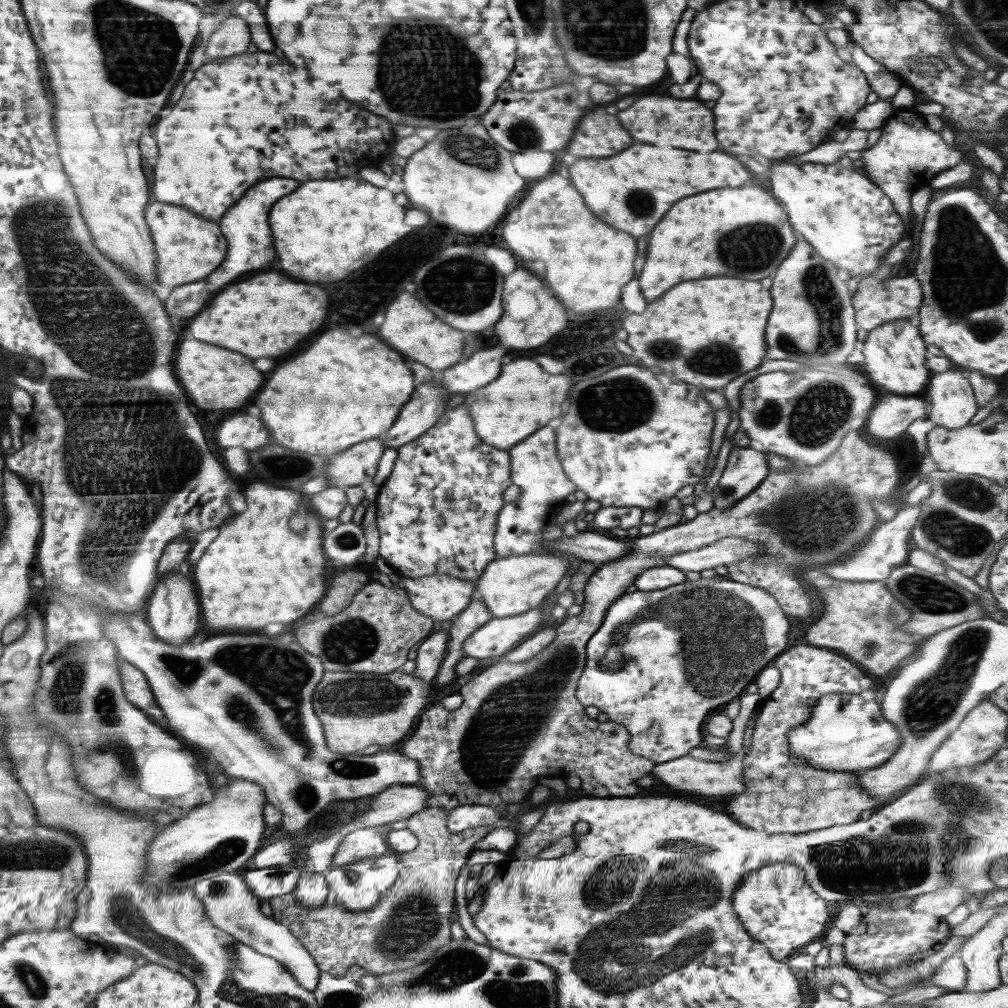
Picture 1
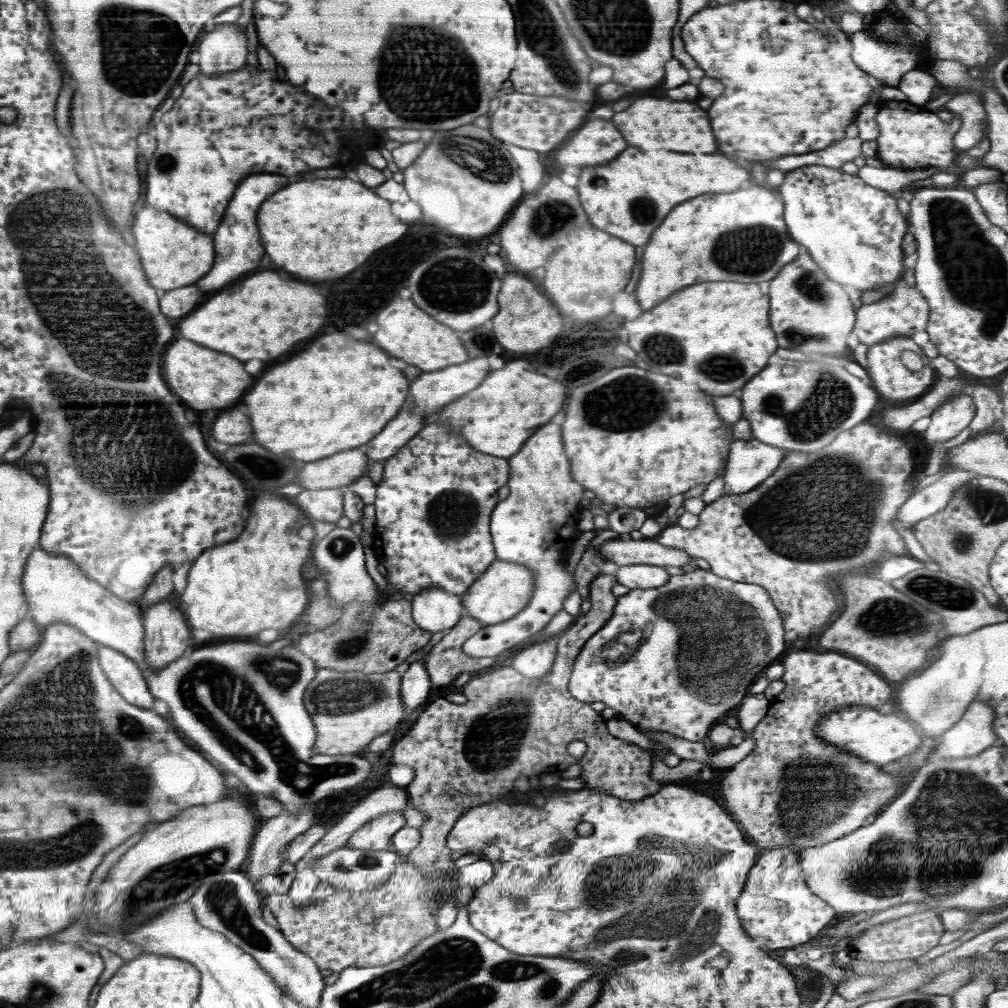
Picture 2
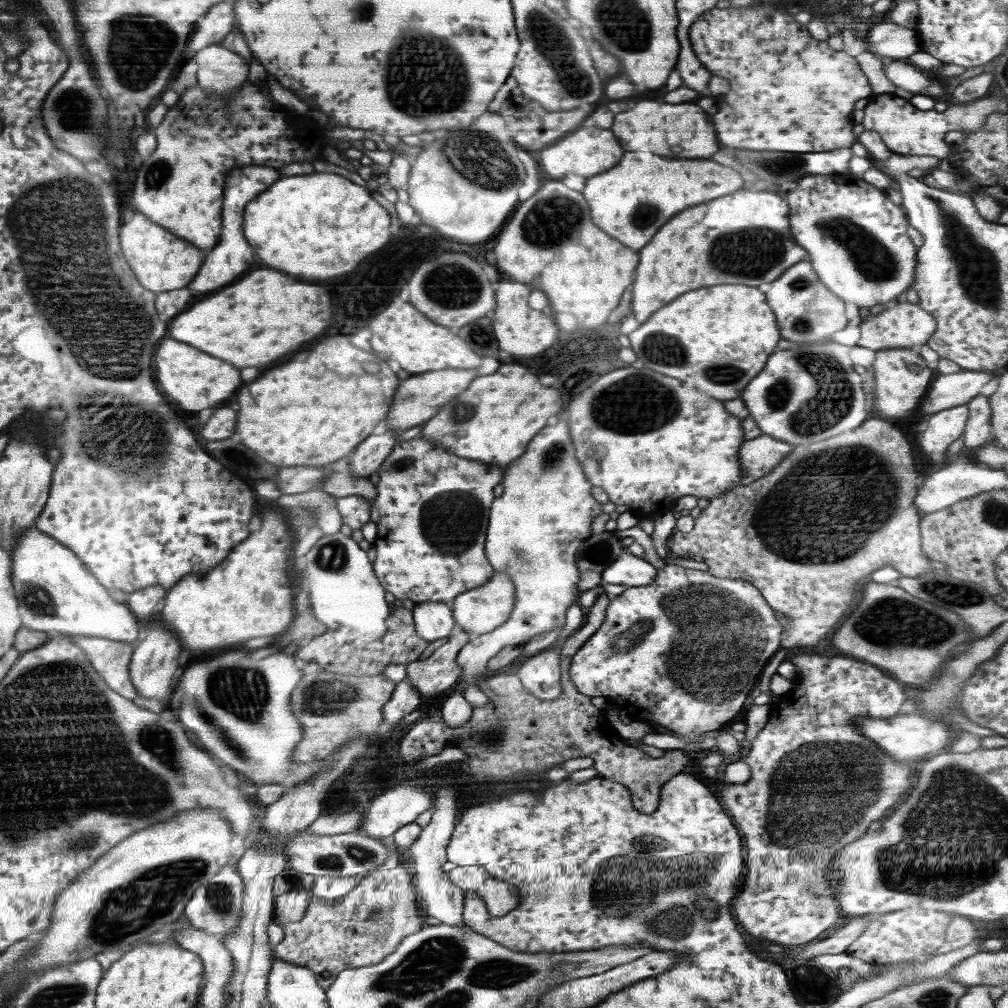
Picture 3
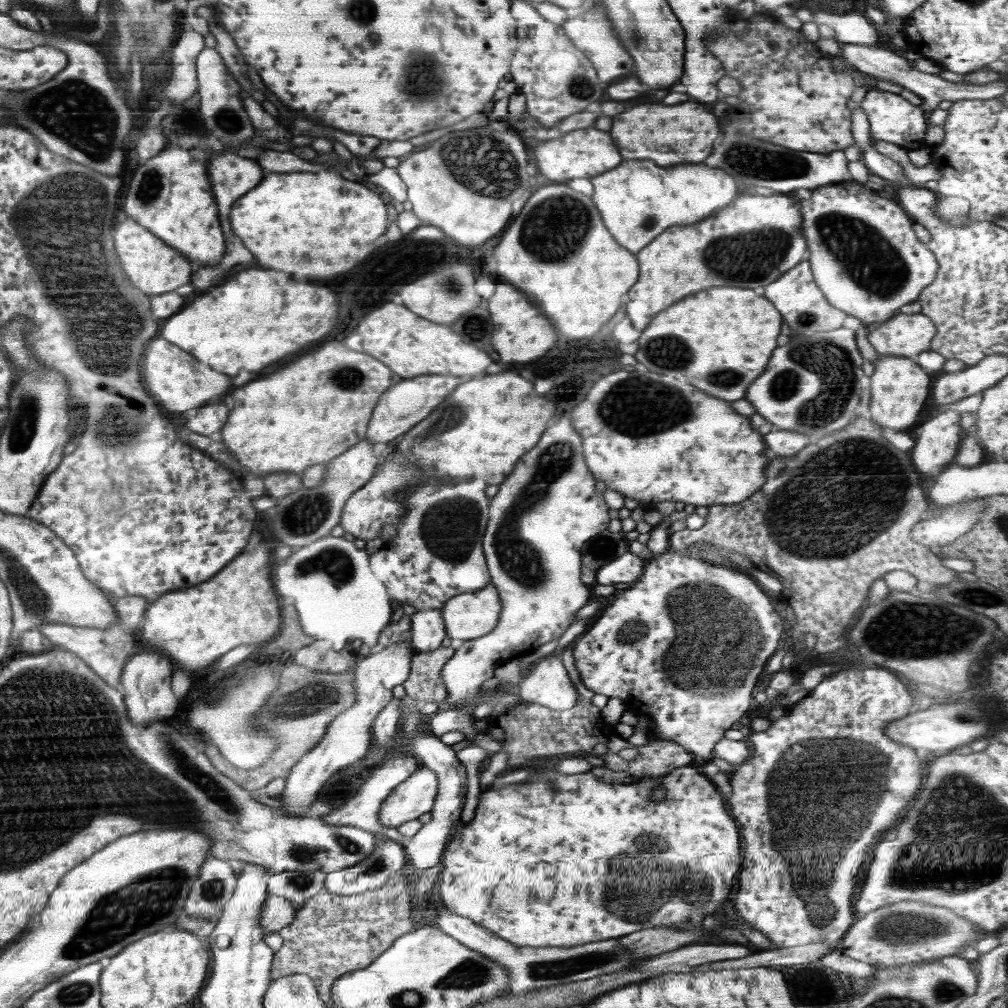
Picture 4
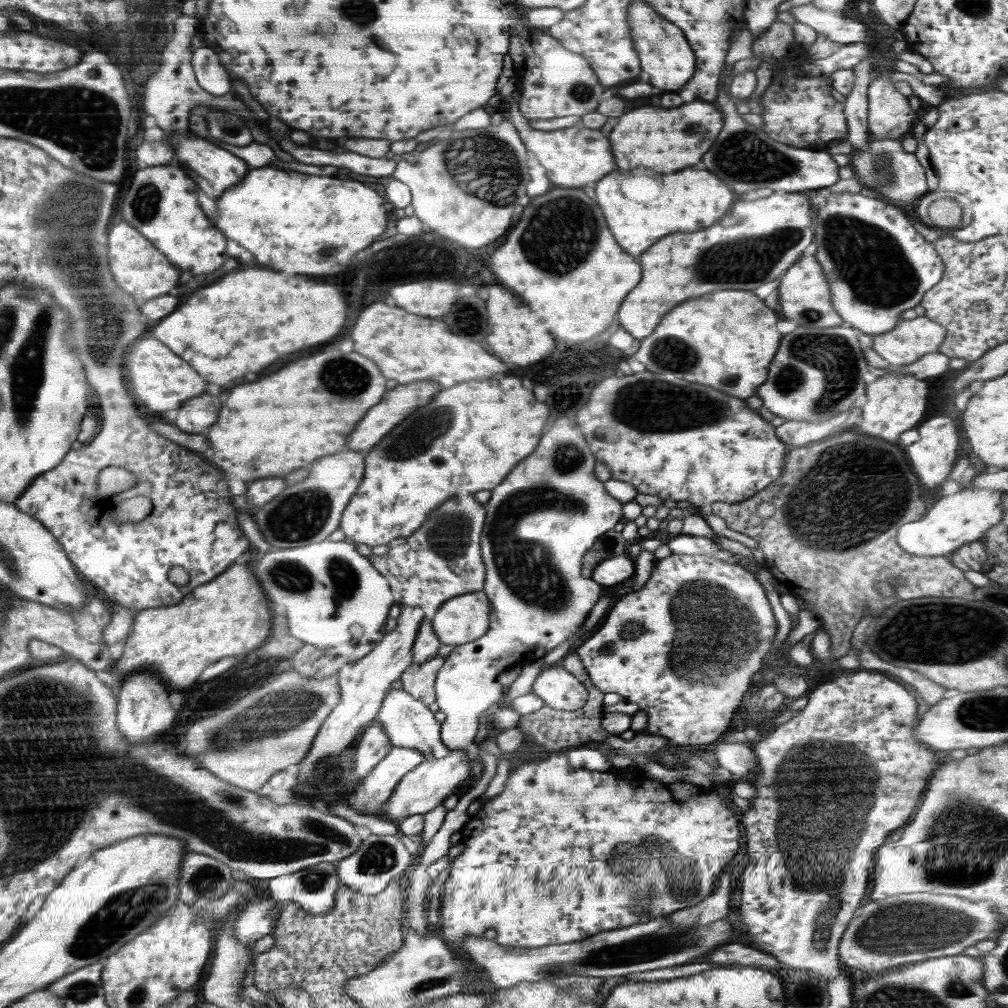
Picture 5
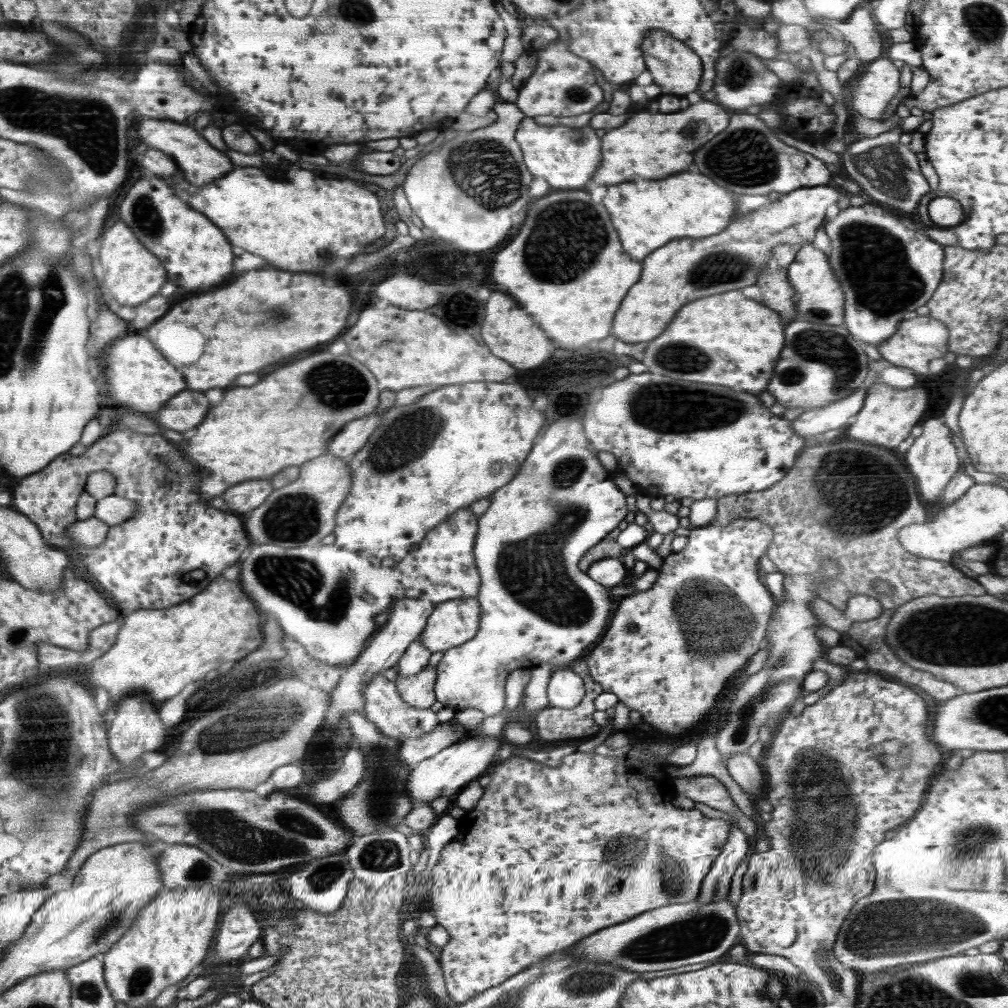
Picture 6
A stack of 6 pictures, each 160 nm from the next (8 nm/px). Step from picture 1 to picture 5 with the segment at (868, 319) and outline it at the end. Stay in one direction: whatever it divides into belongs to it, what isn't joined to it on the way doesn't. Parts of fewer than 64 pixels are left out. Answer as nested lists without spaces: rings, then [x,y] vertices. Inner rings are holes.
[[[925,316],[901,319],[892,330],[872,336],[871,348],[890,364],[907,365],[938,352],[945,336],[946,329]]]

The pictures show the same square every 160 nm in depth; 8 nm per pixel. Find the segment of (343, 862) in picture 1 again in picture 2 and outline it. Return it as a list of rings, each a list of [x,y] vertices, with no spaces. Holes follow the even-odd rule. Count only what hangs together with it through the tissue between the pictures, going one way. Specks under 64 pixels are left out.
[[[403,812],[383,814],[356,830],[345,846],[362,850],[386,850],[392,836],[404,825]]]

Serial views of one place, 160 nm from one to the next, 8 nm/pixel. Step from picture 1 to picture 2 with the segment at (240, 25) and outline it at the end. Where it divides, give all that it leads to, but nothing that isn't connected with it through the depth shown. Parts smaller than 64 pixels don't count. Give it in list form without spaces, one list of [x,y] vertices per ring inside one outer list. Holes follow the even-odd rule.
[[[235,23],[210,28],[197,51],[200,54],[200,73],[206,76],[222,76],[248,65],[246,35]]]

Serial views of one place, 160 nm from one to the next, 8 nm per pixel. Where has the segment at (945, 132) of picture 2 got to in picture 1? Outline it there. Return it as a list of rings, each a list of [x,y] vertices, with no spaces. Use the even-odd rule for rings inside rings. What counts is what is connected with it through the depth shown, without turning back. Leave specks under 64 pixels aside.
[[[901,108],[893,111],[892,116],[882,126],[882,136],[876,144],[864,149],[861,154],[863,172],[884,194],[891,198],[892,205],[907,227],[907,233],[913,224],[910,217],[911,195],[930,181],[938,172],[948,170],[962,161],[962,152],[946,146],[940,134],[926,128],[926,120],[914,108]]]

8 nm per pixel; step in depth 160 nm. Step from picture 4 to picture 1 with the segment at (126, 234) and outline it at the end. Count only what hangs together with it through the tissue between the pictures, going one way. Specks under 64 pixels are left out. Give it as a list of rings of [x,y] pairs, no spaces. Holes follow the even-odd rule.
[[[154,201],[146,210],[146,221],[155,244],[155,253],[160,260],[160,283],[162,286],[180,286],[196,282],[214,272],[226,258],[226,240],[218,222],[204,220],[194,211],[175,204]],[[152,208],[152,210],[150,210]],[[156,234],[156,242],[154,242]]]

